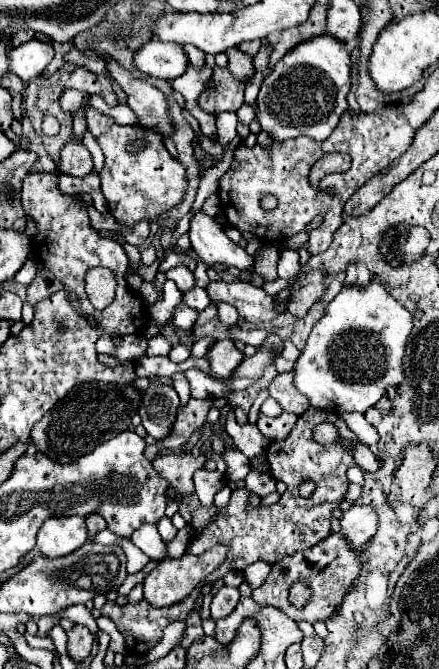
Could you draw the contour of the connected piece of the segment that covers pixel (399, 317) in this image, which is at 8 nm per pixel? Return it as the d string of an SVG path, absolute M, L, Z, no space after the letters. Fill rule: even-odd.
M379 277L367 285L345 285L343 291L327 305L323 319L313 327L303 353L295 363L295 387L311 401L311 407L329 413L365 413L381 397L405 381L405 347L413 329L413 315L389 295Z

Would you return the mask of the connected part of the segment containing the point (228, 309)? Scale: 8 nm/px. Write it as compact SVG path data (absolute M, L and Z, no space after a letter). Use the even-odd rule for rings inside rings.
M227 303L218 304L218 317L221 323L227 326L233 326L237 324L239 320L239 314L237 309Z

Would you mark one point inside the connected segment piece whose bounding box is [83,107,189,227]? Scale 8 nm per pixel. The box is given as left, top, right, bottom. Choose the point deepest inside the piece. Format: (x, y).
(140, 186)

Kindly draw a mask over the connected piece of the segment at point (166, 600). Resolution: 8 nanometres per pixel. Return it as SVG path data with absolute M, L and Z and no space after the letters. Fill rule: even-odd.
M217 545L217 547L213 547L211 551L205 551L205 553L199 555L199 557L185 553L185 557L181 557L181 559L163 559L163 561L143 579L145 601L147 601L151 607L155 607L155 609L169 607L169 605L175 605L175 603L183 601L207 575L211 575L211 573L223 563L225 551L227 551L227 547Z

